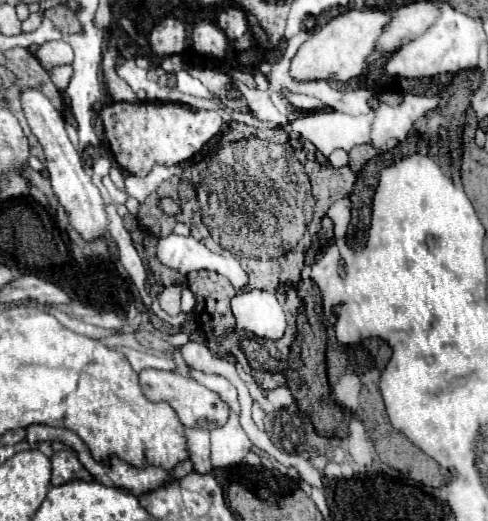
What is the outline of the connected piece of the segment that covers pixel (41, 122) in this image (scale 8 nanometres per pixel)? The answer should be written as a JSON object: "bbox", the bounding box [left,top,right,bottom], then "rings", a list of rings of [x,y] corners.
{"bbox":[20,89,108,241],"rings":[[[22,89],[20,91],[20,103],[22,103],[26,121],[28,121],[30,129],[32,129],[32,133],[34,133],[34,137],[42,145],[42,151],[44,151],[44,157],[46,157],[46,169],[48,169],[50,181],[52,181],[52,189],[54,189],[60,205],[66,209],[72,227],[86,241],[104,237],[106,229],[108,229],[104,201],[100,197],[98,187],[86,175],[82,159],[80,159],[78,151],[74,149],[74,145],[70,143],[70,139],[66,135],[64,115],[60,111],[56,111],[52,101],[46,95],[42,95],[42,91],[38,91],[38,89]]]}

